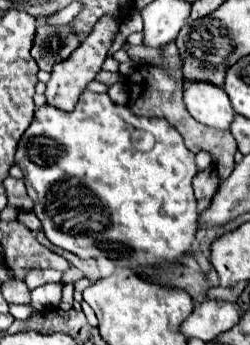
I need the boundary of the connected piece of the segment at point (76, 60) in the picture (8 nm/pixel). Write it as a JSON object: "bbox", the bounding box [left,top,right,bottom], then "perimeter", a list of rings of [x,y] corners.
{"bbox":[45,16,121,112],"perimeter":[[[103,16],[99,22],[95,24],[93,28],[93,34],[89,34],[81,46],[73,52],[71,58],[63,60],[63,62],[57,62],[53,66],[53,72],[51,72],[51,80],[47,82],[47,90],[45,90],[45,98],[47,98],[47,104],[53,106],[53,108],[59,108],[59,110],[67,110],[71,112],[79,100],[79,94],[85,90],[85,86],[97,76],[97,72],[101,70],[105,58],[107,58],[107,52],[111,48],[117,36],[117,30],[119,30],[121,20],[111,16]]]}

